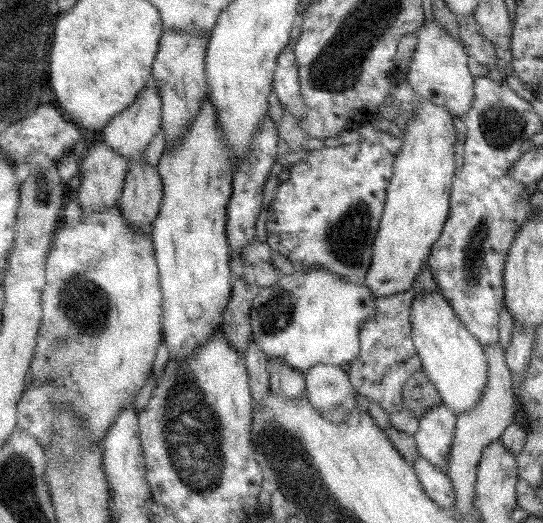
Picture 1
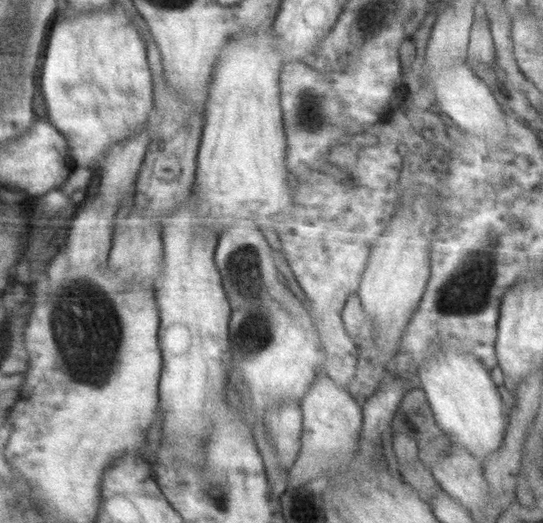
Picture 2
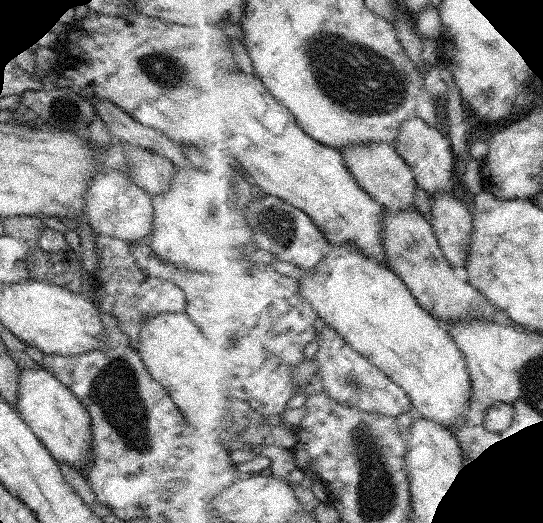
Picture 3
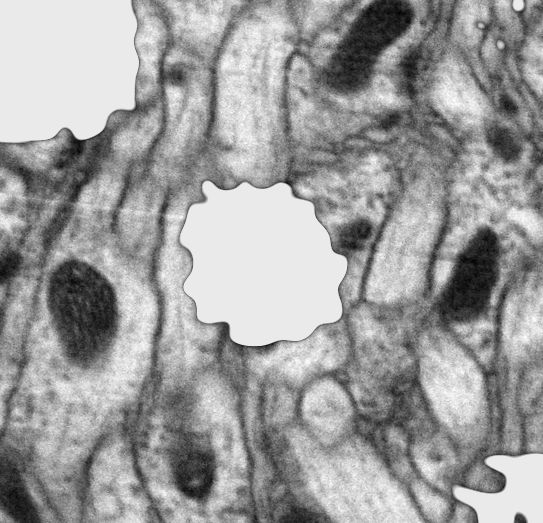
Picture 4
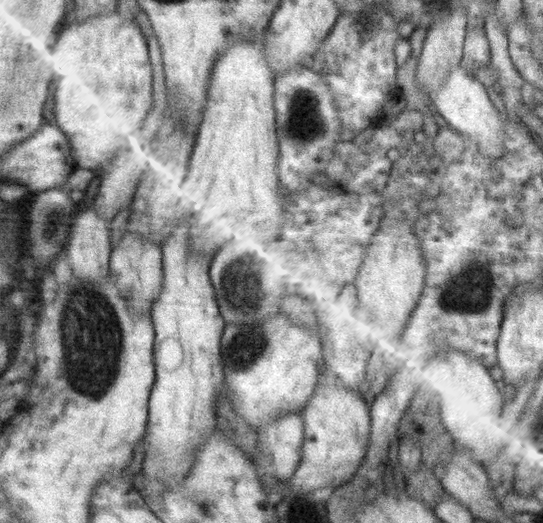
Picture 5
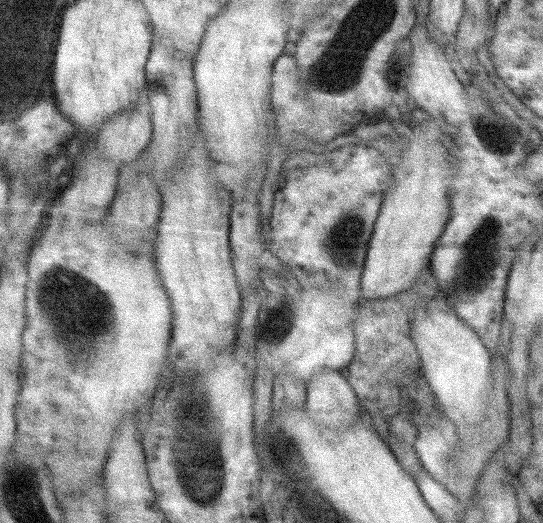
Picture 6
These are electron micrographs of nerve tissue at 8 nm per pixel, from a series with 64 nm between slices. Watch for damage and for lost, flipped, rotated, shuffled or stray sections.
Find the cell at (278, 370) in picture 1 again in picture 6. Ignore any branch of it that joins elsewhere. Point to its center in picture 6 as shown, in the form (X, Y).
(288, 395)

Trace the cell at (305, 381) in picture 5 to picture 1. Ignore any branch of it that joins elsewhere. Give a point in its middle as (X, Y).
(308, 319)

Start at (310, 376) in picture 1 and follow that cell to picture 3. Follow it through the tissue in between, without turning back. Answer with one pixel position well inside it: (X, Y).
(114, 204)

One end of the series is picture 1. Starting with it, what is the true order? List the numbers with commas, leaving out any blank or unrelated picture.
1, 6, 4, 3, 2, 5

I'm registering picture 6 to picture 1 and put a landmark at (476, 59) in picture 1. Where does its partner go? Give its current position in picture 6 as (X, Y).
(462, 65)

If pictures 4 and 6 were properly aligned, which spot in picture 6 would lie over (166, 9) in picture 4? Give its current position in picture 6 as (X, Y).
(147, 15)

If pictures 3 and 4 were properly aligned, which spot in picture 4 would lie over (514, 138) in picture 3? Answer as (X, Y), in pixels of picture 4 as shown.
(24, 157)

